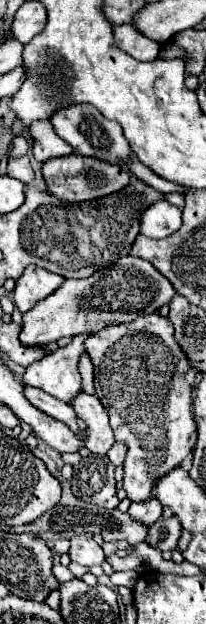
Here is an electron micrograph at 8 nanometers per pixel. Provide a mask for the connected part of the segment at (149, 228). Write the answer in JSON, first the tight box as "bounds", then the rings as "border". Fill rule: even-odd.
{"bounds":[141,200,181,238],"border":[[[167,200],[155,202],[141,216],[141,234],[147,238],[167,238],[181,228],[181,214],[181,208],[169,204]]]}

